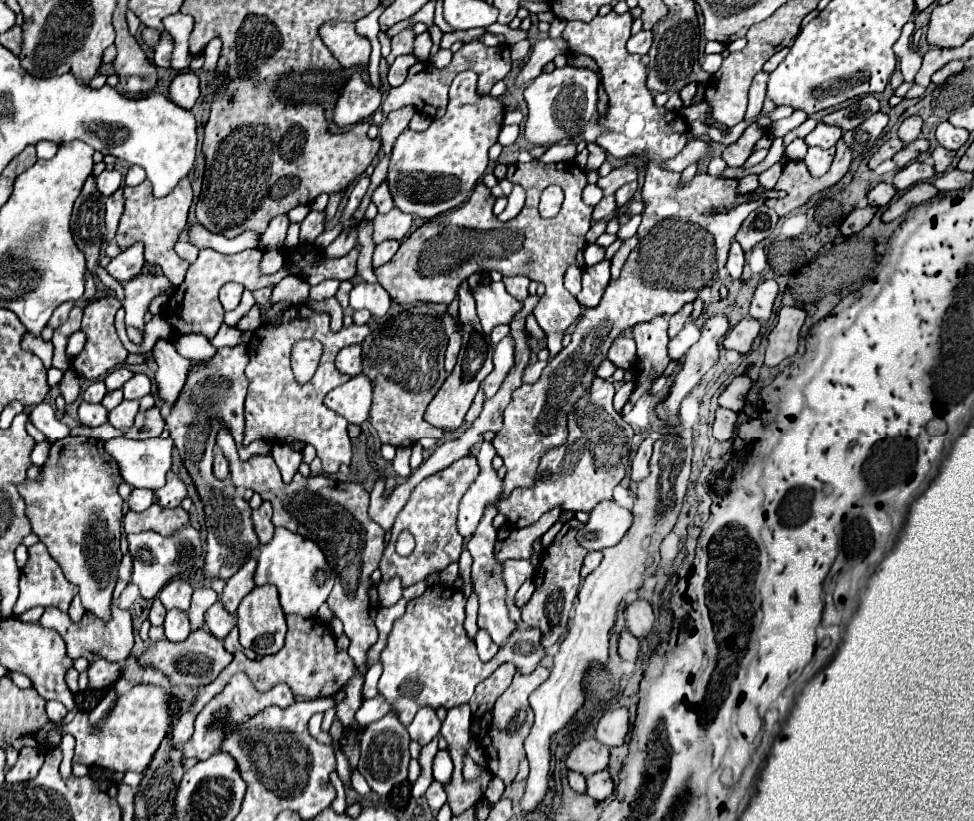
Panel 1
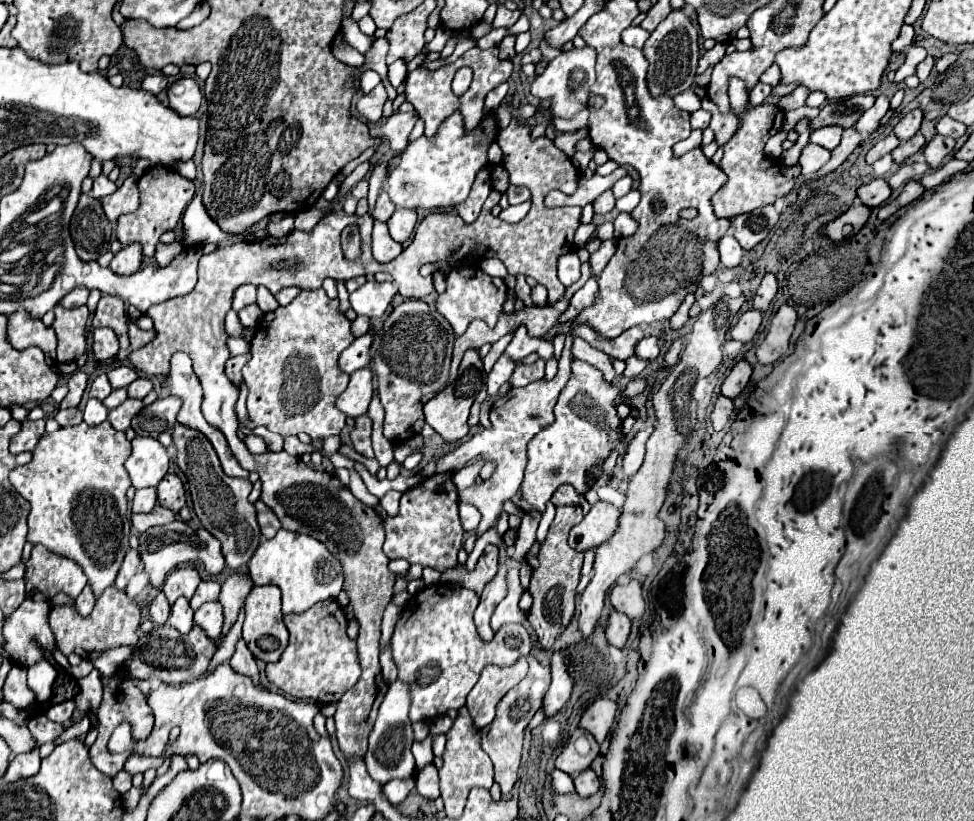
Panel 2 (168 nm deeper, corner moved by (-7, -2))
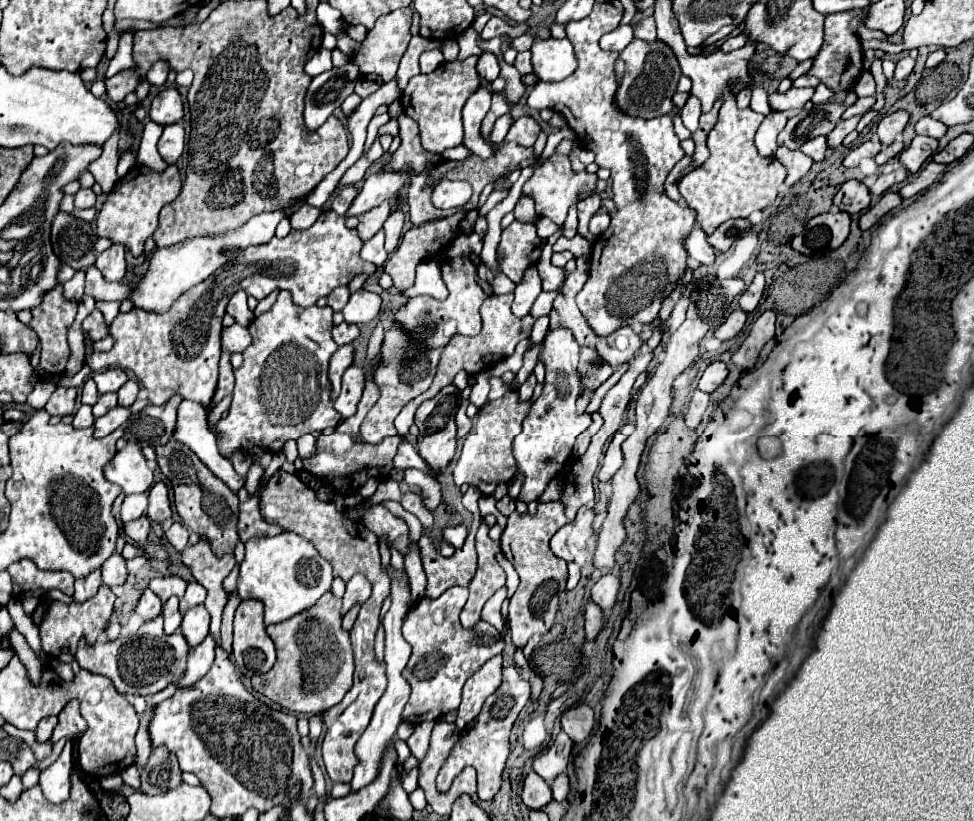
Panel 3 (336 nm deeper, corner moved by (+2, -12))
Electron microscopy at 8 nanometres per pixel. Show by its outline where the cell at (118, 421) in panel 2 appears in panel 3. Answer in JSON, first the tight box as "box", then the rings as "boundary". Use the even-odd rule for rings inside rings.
{"box":[94,406,130,438],"boundary":[[[116,406],[112,408],[108,414],[104,414],[102,418],[96,418],[94,422],[94,436],[96,438],[104,438],[108,434],[112,434],[116,428],[120,428],[126,420],[130,418],[130,410]]]}

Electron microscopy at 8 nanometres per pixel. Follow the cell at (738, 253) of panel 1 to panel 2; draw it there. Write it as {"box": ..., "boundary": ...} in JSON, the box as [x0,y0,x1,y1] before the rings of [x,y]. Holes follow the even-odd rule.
{"box":[717,232,743,268],"boundary":[[[729,232],[717,240],[717,250],[719,250],[719,258],[721,258],[723,266],[727,266],[727,268],[739,266],[743,248],[739,246],[739,242],[735,242],[735,238],[731,238]]]}

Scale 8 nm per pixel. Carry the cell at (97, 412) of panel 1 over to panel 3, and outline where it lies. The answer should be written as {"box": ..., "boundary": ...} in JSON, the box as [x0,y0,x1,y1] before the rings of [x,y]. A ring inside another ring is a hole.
{"box":[74,406,94,428],"boundary":[[[80,406],[78,412],[74,414],[74,428],[90,428],[94,424],[94,416],[92,416],[92,406]]]}

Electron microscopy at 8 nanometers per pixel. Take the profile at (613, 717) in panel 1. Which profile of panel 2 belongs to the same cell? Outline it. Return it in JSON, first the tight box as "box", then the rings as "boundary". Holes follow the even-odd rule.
{"box":[579,698,617,742],"boundary":[[[597,698],[585,706],[579,726],[589,734],[593,734],[597,742],[603,742],[615,724],[615,714],[617,714],[617,704],[613,700]]]}

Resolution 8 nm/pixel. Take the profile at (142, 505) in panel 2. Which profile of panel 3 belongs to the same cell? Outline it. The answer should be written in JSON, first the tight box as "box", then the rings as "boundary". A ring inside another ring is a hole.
{"box":[120,494,148,522],"boundary":[[[146,494],[126,496],[126,500],[124,500],[124,504],[122,504],[122,510],[120,510],[122,522],[138,520],[138,518],[146,512],[146,506],[148,506],[148,496],[146,496]]]}

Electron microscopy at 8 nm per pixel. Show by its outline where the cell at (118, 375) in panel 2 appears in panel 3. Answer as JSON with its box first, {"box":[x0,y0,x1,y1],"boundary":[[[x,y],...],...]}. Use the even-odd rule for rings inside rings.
{"box":[92,368,128,394],"boundary":[[[114,368],[114,370],[106,370],[106,372],[100,372],[100,374],[94,374],[92,378],[94,378],[94,382],[96,382],[100,394],[118,392],[120,386],[126,384],[126,380],[128,380],[128,376],[124,374],[124,370],[120,370],[120,368]]]}

